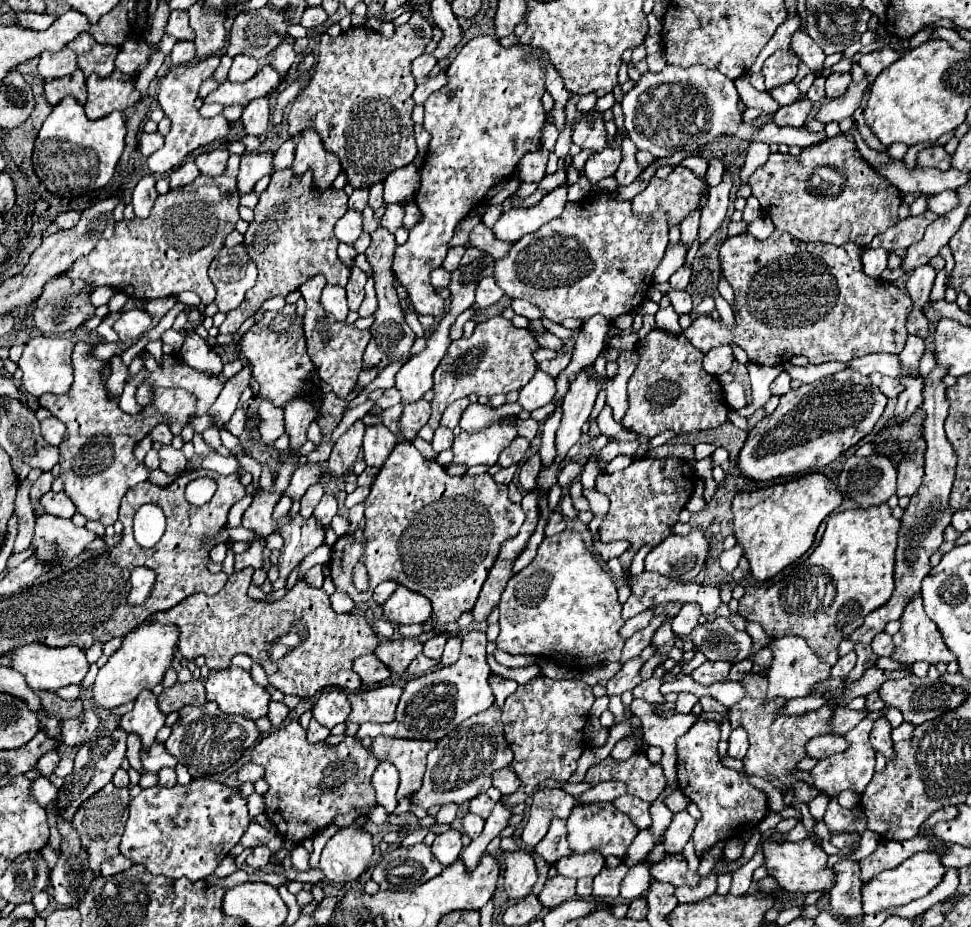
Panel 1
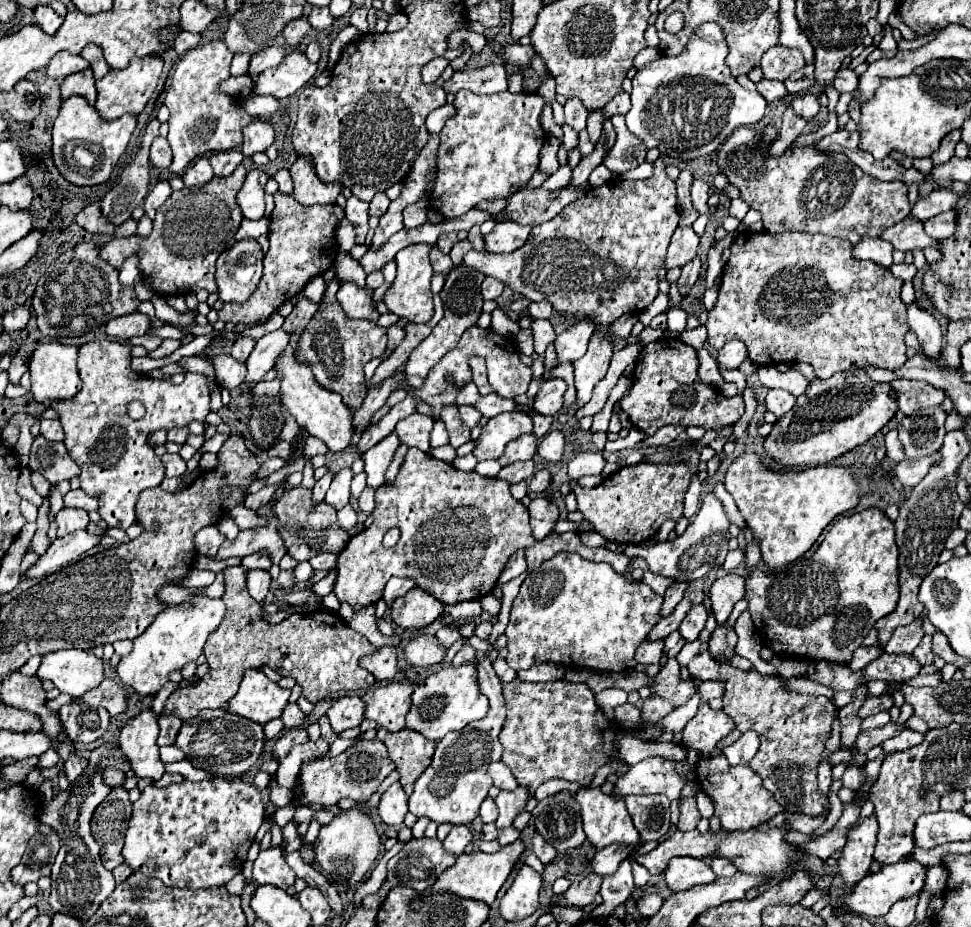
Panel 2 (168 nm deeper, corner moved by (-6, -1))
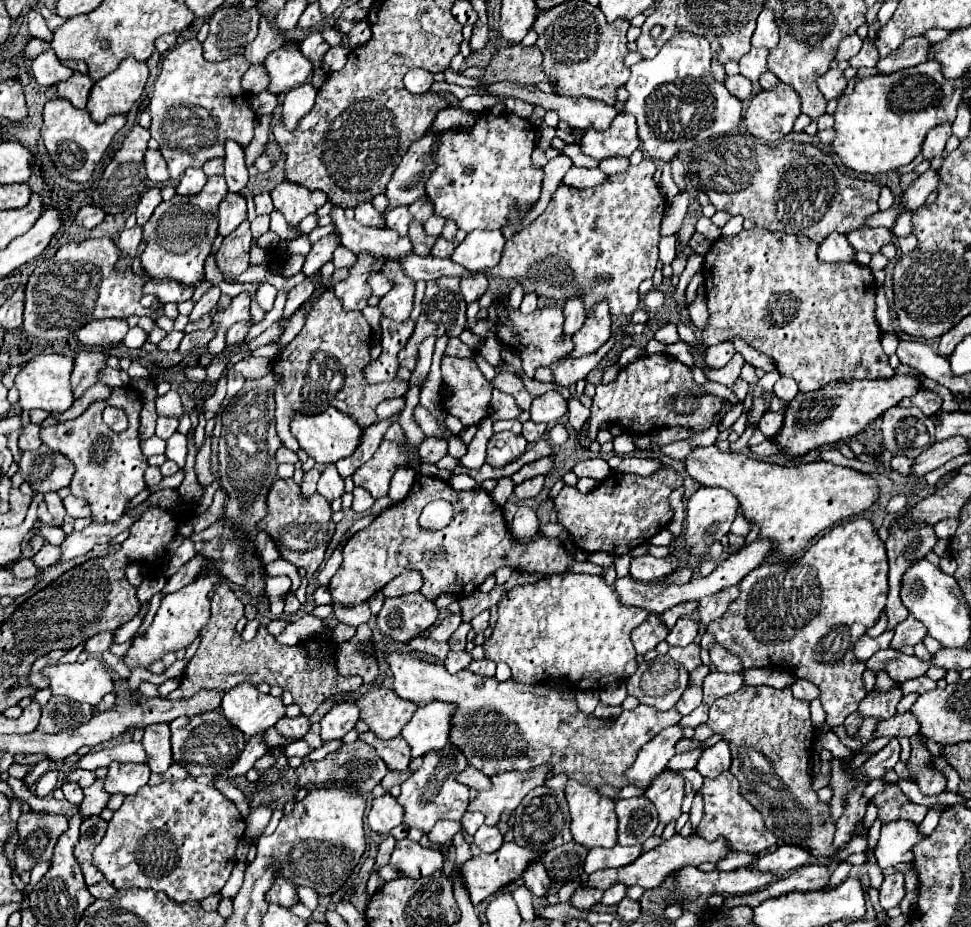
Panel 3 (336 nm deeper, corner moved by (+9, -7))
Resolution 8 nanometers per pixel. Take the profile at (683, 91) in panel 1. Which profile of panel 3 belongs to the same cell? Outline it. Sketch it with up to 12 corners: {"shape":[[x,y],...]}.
{"shape":[[679,32],[631,66],[623,112],[669,162],[729,134],[741,100],[709,40]]}

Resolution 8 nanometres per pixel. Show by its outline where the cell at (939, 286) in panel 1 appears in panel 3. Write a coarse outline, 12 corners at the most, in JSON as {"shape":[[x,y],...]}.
{"shape":[[859,228],[847,236],[853,248],[877,254],[891,242],[889,228]]}

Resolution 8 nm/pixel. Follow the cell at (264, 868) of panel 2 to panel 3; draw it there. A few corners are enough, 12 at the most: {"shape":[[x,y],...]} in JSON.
{"shape":[[275,878],[267,902],[291,908],[299,900],[295,884]]}

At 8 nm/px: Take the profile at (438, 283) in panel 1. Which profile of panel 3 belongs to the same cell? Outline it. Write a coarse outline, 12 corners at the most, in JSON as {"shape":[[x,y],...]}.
{"shape":[[339,206],[331,218],[341,244],[355,254],[405,258],[409,236],[347,220]]}

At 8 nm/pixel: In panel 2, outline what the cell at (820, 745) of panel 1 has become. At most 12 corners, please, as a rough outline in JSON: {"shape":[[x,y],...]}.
{"shape":[[904,724],[862,730],[856,750],[866,754],[884,740],[898,736]]}

